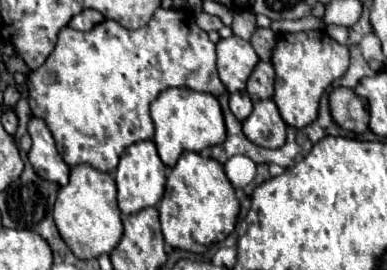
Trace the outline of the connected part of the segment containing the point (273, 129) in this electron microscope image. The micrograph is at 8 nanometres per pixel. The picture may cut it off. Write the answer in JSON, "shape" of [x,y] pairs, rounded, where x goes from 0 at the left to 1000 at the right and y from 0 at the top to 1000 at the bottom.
{"shape":[[[705,367],[664,374],[654,389],[649,433],[628,448],[628,493],[649,530],[690,552],[716,552],[736,530],[736,448]]]}

